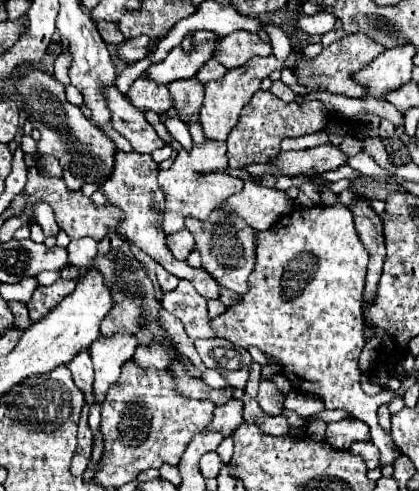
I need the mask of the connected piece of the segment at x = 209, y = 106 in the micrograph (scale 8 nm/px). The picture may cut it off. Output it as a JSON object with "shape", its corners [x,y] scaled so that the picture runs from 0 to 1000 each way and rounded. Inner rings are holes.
{"shape":[[[654,114],[601,118],[601,122],[592,122],[592,130],[578,130],[573,138],[544,143],[530,163],[496,167],[492,171],[487,212],[477,220],[477,253],[482,253],[487,277],[496,285],[539,285],[544,273],[554,269],[554,261],[563,257],[573,224],[582,220],[582,212],[592,212],[592,204],[601,200],[601,191],[621,183],[625,159],[644,155],[654,143],[673,143],[673,130]]]}

